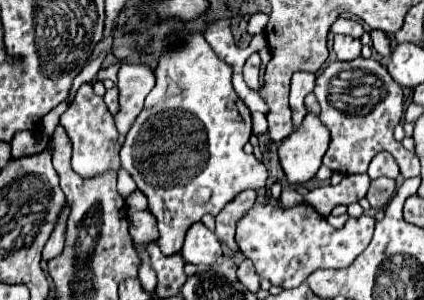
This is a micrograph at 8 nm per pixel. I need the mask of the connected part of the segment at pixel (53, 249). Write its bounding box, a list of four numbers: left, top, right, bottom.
[42,207,68,261]

